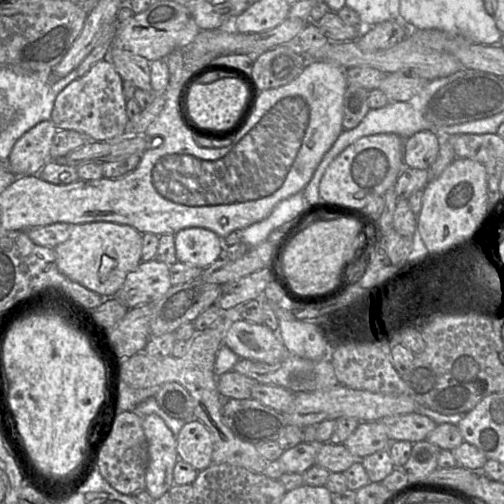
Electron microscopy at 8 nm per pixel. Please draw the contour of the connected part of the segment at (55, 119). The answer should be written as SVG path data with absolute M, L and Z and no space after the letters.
M105 58L58 94L50 121L57 130L74 130L85 134L90 141L122 138L128 124L126 101L123 80L109 58Z

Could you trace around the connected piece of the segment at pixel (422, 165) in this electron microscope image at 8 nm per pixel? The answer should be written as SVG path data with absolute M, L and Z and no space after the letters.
M420 131L403 144L404 167L428 170L437 158L441 137L432 131Z

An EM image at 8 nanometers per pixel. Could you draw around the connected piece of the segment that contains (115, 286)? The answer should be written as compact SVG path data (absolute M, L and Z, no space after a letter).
M111 222L78 224L73 227L67 240L57 245L54 250L56 264L62 274L104 298L111 298L121 288L126 276L142 261L142 234L129 225Z

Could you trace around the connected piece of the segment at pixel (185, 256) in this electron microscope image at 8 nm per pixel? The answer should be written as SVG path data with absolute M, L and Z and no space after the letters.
M187 228L174 236L178 262L205 269L221 257L224 241L203 228Z

